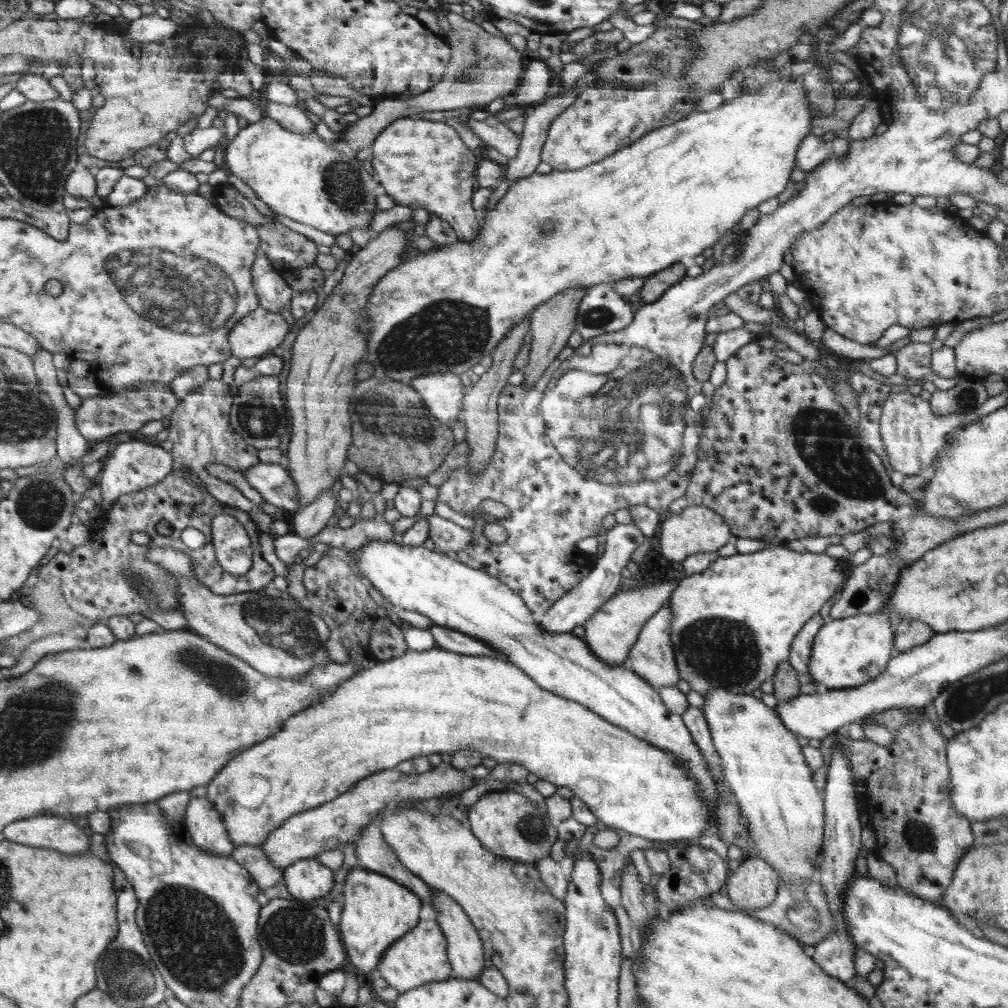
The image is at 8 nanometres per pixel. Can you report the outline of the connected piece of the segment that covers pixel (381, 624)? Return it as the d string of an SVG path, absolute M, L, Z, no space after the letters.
M389 617L378 618L370 638L370 649L377 662L402 656L407 650L404 630L397 628Z

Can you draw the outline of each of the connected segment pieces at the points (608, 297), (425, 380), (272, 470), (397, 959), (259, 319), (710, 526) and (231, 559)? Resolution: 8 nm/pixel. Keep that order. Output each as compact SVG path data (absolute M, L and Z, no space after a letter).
M612 283L592 286L578 310L577 330L585 341L626 329L635 318L637 306L622 299Z
M441 372L416 377L411 387L421 396L425 408L442 424L452 426L462 415L464 386L457 374Z
M259 462L256 466L251 466L244 477L250 486L262 495L266 503L284 511L298 512L300 510L294 480L287 469L279 463Z
M435 920L420 921L420 926L408 934L408 938L400 939L400 946L394 946L384 958L384 966L376 970L375 975L384 980L398 993L407 993L408 990L418 989L428 982L444 982L454 976L447 958L447 939L442 927Z
M259 307L236 326L236 334L232 334L232 350L236 350L236 358L240 359L266 356L284 340L290 327L280 313Z
M692 506L682 510L680 514L669 514L660 527L660 547L664 557L668 560L682 562L688 556L697 553L717 552L722 546L729 544L730 524L722 515L716 514L706 506Z
M220 516L211 523L214 551L219 565L230 574L243 575L251 570L254 558L251 536L233 516Z

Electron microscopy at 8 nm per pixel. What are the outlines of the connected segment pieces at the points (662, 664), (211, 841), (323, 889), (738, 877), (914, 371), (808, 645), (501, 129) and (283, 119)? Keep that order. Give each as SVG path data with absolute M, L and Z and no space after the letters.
M668 604L664 605L662 610L647 622L647 625L639 633L639 640L631 649L630 656L624 662L626 667L635 671L657 689L661 686L676 685L680 680L678 661L675 658L675 649L671 641L671 624L674 622L674 616L670 609Z
M191 797L184 825L192 842L213 855L228 855L235 849L219 812L207 797Z
M315 856L307 859L300 859L283 870L283 878L286 888L296 899L313 902L315 898L323 897L332 888L334 878L332 870L324 866Z
M751 855L730 872L723 892L740 910L766 909L781 888L779 874L771 863Z
M909 343L893 355L896 357L896 374L904 378L925 380L931 378L931 343Z
M816 614L806 625L803 626L802 632L795 637L794 644L791 646L789 663L802 683L812 684L813 678L809 673L809 660L811 657L812 647L815 642L816 633L825 625L820 614Z
M494 114L482 121L475 120L470 116L465 125L480 138L483 144L496 148L509 160L512 160L520 150L522 138L518 137L502 121L499 121Z
M268 100L266 109L263 109L264 116L275 119L287 130L294 131L296 134L310 133L315 130L315 124L308 119L306 109L299 104L283 104Z

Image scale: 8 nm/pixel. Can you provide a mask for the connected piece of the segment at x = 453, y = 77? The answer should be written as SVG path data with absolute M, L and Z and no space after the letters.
M445 9L446 19L452 27L448 34L452 48L451 64L443 75L443 79L434 88L413 96L407 101L400 98L378 99L373 104L373 110L368 116L359 118L340 135L340 138L354 150L361 151L371 147L374 140L384 131L388 124L404 117L418 116L420 112L436 112L436 110L454 110L469 106L488 105L492 100L503 95L512 94L521 83L523 64L521 54L514 46L502 38L492 36L482 30L478 24L466 20L461 15L453 14Z

